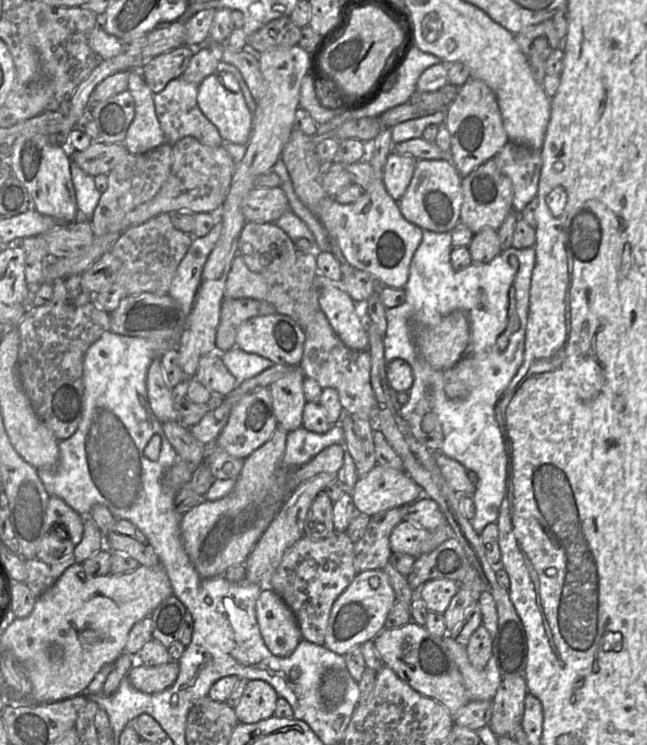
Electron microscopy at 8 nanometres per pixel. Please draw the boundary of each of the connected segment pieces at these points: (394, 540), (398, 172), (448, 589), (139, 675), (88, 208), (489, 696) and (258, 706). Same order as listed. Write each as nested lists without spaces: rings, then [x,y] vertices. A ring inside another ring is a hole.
[[[402,520],[390,535],[390,548],[393,553],[405,553],[417,558],[422,555],[421,549],[430,538],[431,531]]]
[[[390,152],[383,172],[383,183],[389,195],[399,201],[414,174],[417,160],[410,155]]]
[[[440,578],[425,582],[416,595],[424,601],[429,611],[443,615],[458,589],[458,582]]]
[[[170,660],[166,664],[147,666],[136,665],[128,672],[131,684],[145,693],[157,693],[171,687],[179,675],[178,661]]]
[[[72,161],[70,162],[70,174],[79,214],[82,219],[89,220],[94,213],[101,193],[95,187],[94,178]]]
[[[448,634],[443,637],[443,642],[463,677],[469,700],[493,700],[502,681],[496,658],[491,656],[483,669],[476,669],[468,659],[466,646],[458,644]]]
[[[250,680],[234,708],[239,723],[253,724],[274,715],[279,695],[263,680]]]

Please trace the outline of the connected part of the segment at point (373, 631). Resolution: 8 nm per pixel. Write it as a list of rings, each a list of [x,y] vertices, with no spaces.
[[[382,569],[356,574],[350,585],[332,605],[324,646],[344,656],[353,648],[373,640],[385,628],[387,616],[396,601],[389,576]]]

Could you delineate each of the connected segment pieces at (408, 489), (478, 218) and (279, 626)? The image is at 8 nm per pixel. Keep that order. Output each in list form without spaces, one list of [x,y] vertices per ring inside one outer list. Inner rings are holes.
[[[378,464],[357,480],[352,492],[356,512],[370,517],[408,506],[422,495],[421,487],[404,470]]]
[[[494,157],[464,176],[461,185],[463,203],[460,221],[474,234],[486,227],[498,231],[507,215],[513,210],[513,184],[511,179],[499,170]]]
[[[271,587],[259,594],[256,618],[267,648],[278,657],[290,656],[303,639],[294,613]]]

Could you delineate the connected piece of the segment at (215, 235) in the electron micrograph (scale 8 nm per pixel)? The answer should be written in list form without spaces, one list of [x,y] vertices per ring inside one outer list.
[[[217,222],[205,236],[193,237],[177,267],[168,294],[178,302],[185,317],[191,312],[204,265],[220,237],[221,230],[222,224]]]

